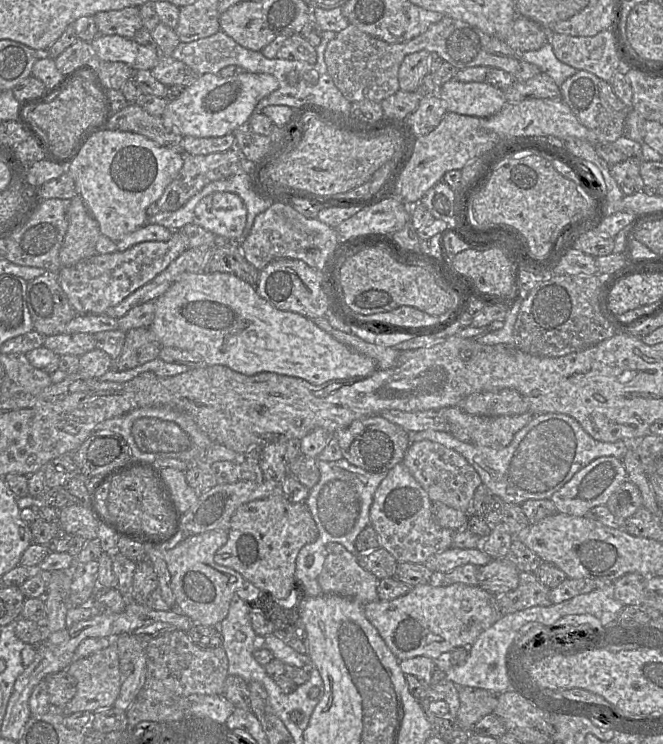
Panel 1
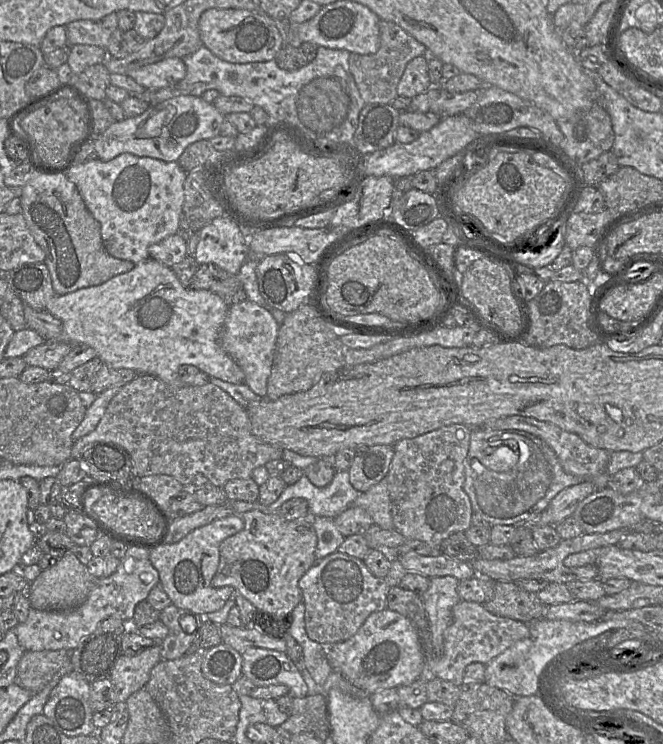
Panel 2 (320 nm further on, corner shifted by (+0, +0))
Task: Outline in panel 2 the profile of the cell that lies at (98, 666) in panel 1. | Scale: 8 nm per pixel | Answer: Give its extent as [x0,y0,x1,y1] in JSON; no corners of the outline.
[109,645,161,705]

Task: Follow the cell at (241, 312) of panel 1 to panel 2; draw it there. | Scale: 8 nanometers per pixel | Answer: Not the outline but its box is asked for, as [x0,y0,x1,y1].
[45,258,245,388]

